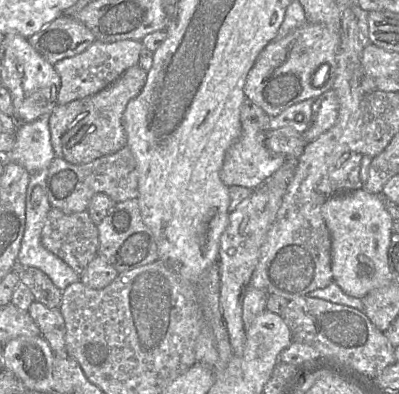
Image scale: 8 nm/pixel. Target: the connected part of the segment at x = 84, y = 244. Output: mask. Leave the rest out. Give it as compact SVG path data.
M51 207L42 228L41 243L48 251L67 263L78 275L81 275L89 262L97 255L98 228L87 210L67 214L58 208Z

